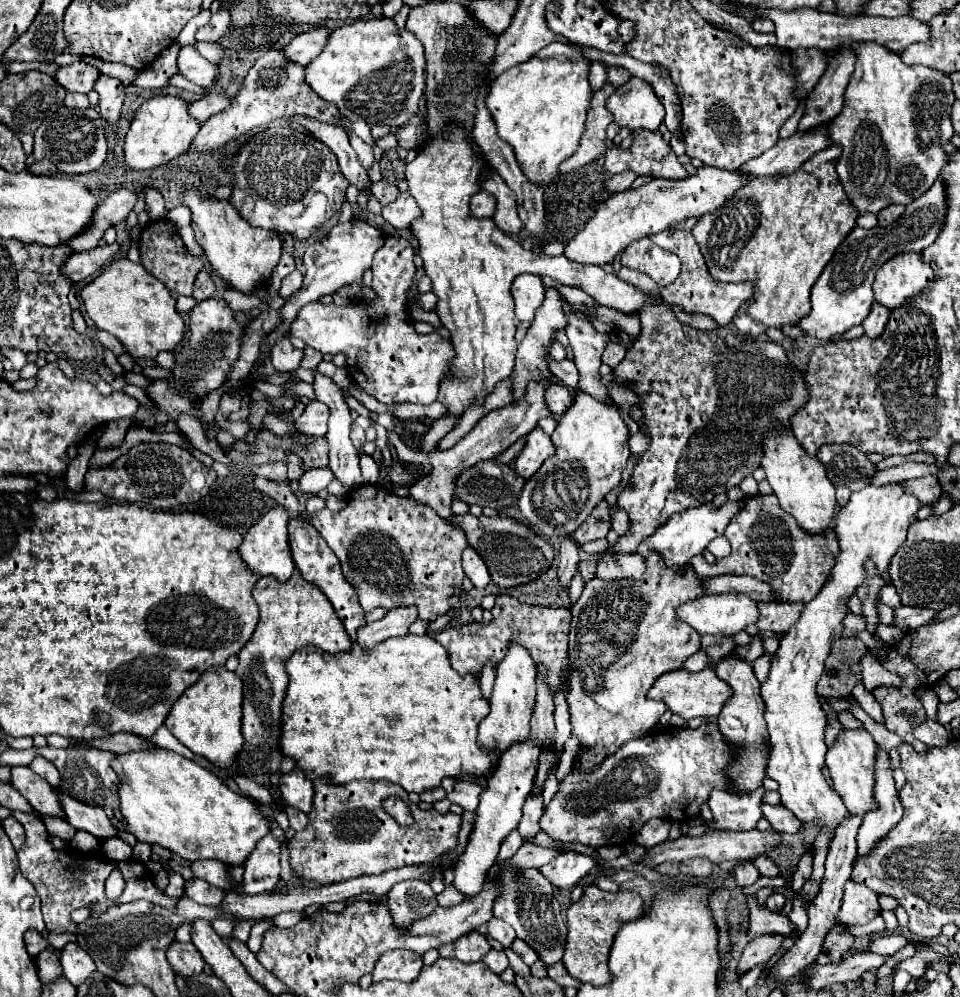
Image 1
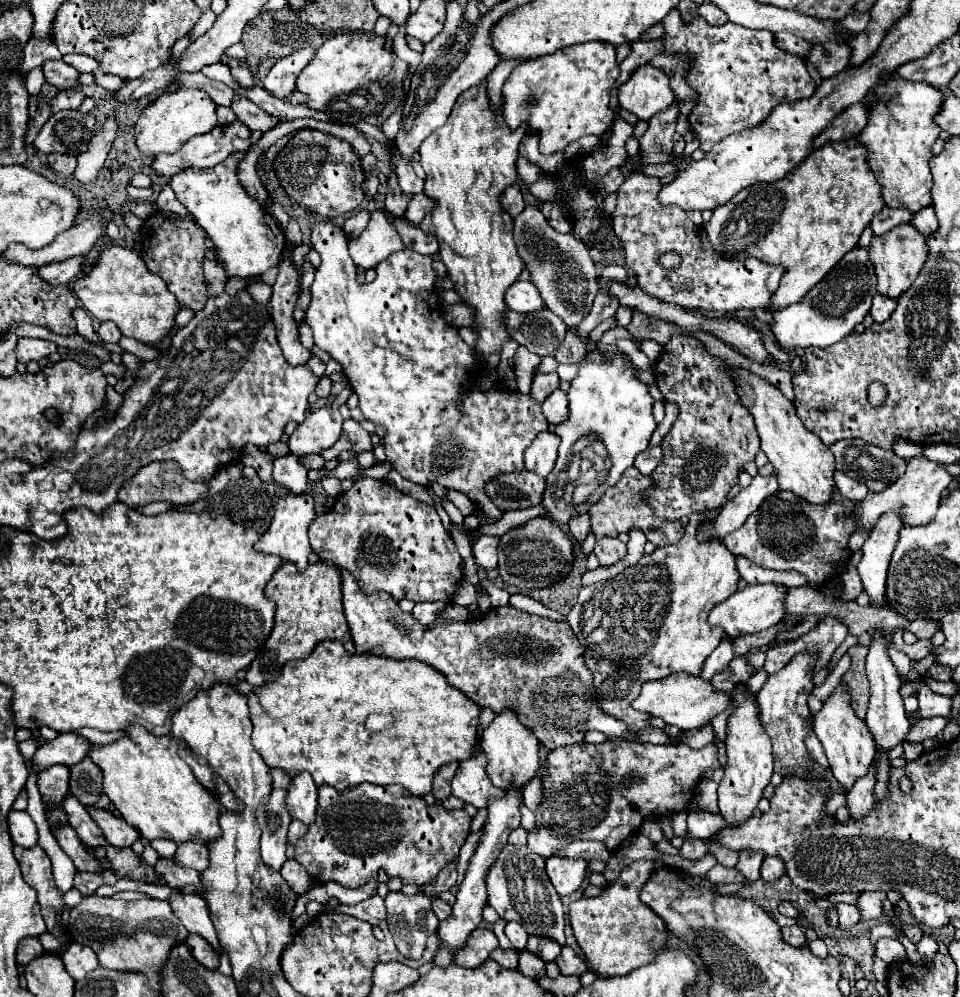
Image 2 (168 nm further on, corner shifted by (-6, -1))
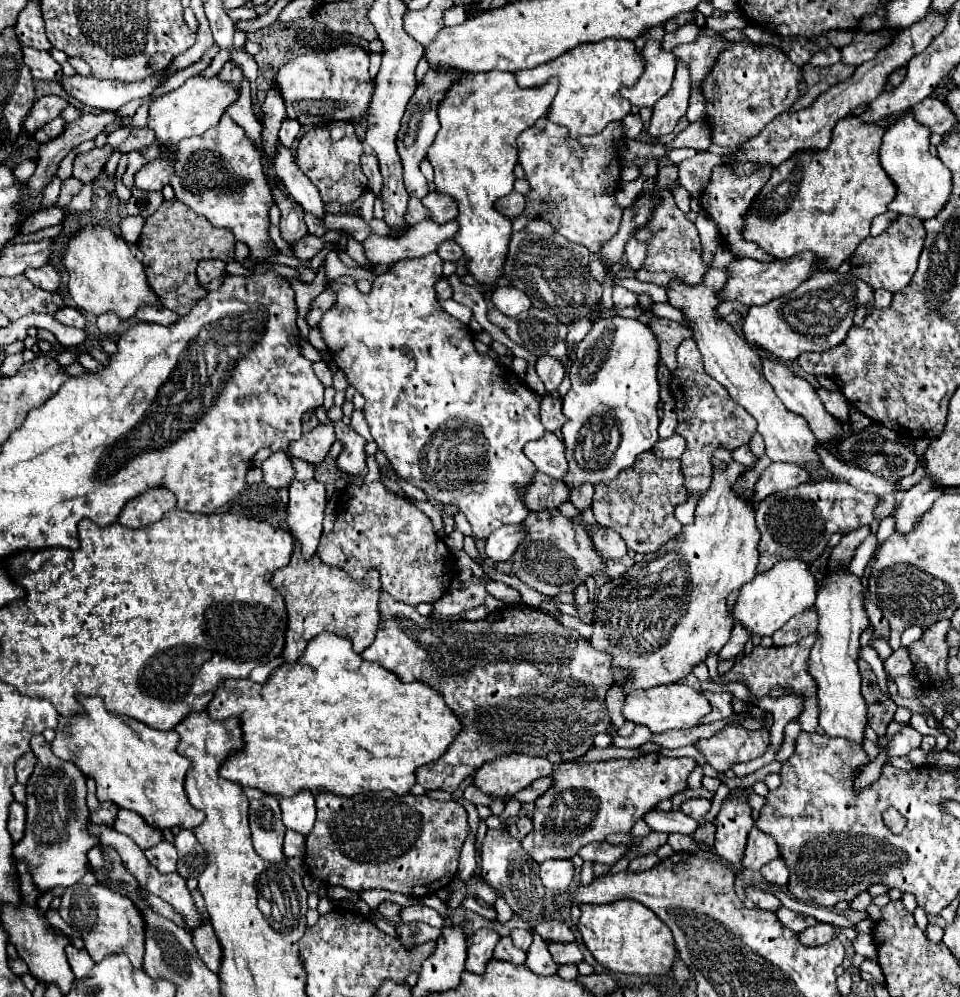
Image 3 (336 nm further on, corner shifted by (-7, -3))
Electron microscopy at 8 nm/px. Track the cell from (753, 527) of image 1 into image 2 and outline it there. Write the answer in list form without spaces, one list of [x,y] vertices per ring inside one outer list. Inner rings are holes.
[[[777,491],[723,541],[729,551],[747,557],[755,565],[775,571],[799,571],[815,587],[841,575],[847,567],[851,557],[847,539],[857,529],[857,517],[853,515],[857,515],[855,509],[841,501],[813,505],[791,491]]]

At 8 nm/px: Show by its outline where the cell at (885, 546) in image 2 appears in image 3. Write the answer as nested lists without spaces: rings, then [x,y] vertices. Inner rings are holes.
[[[922,479],[920,483],[916,483],[912,489],[908,489],[904,493],[904,499],[900,503],[900,507],[894,511],[894,531],[904,535],[904,533],[912,533],[918,519],[922,519],[922,515],[932,507],[932,503],[936,501],[938,491],[932,489],[930,479]]]

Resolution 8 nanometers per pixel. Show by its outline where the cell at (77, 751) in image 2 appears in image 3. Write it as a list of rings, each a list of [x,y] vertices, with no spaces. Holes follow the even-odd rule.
[[[28,751],[28,755],[22,755],[22,759],[18,759],[18,763],[16,763],[18,783],[22,783],[22,785],[28,783],[30,775],[32,775],[32,771],[36,767],[36,763],[38,763],[38,757],[32,751]]]

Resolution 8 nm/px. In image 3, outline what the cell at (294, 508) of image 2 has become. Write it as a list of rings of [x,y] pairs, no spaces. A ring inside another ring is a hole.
[[[320,481],[290,483],[290,499],[286,505],[286,525],[294,541],[302,549],[302,557],[310,559],[322,537],[322,519],[326,507],[326,489]]]

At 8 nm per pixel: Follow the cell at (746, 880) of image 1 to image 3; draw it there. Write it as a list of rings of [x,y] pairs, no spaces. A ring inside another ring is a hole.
[[[754,827],[748,835],[746,851],[744,851],[744,857],[742,857],[742,867],[758,871],[762,865],[776,859],[778,855],[780,853],[778,853],[774,839],[770,839],[770,835],[762,835],[762,831],[758,831]]]

